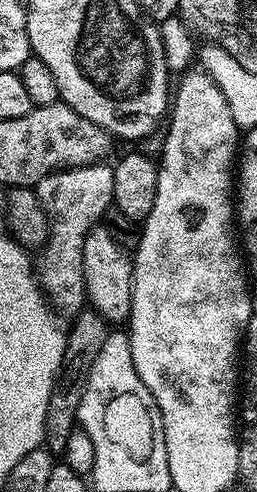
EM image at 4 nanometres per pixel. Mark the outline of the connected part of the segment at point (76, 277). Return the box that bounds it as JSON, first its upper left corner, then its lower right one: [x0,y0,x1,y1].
[34,163,115,319]

